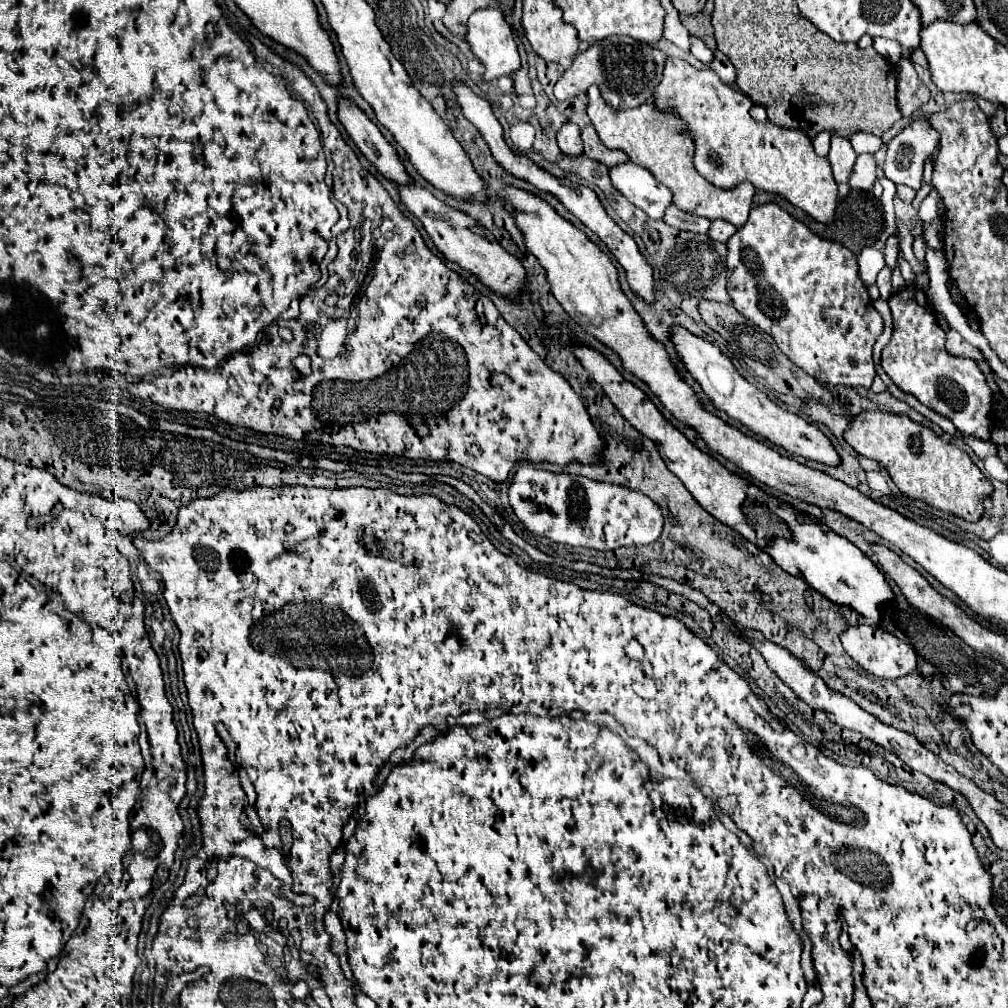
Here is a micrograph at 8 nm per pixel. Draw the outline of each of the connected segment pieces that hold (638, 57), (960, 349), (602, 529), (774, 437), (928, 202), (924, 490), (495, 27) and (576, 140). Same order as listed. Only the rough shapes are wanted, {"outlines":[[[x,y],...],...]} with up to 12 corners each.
{"outlines":[[[623,35],[591,45],[557,101],[601,89],[613,109],[651,101],[667,55]],[[955,329],[945,335],[949,355],[985,361],[977,347],[969,345]],[[519,467],[509,501],[555,543],[653,543],[657,503],[627,487]],[[671,327],[685,369],[719,411],[791,455],[841,457],[777,407],[707,339]],[[931,191],[917,209],[919,221],[933,221],[939,217],[937,191]],[[861,411],[843,437],[903,495],[981,519],[991,481],[899,413]],[[497,7],[469,17],[467,43],[485,81],[519,69],[513,31]],[[563,125],[557,143],[567,157],[583,155],[579,127]]]}

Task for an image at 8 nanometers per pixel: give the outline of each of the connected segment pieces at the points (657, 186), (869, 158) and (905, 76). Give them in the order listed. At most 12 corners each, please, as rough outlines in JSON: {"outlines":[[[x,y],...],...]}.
{"outlines":[[[631,161],[609,167],[611,185],[661,219],[671,191]],[[859,155],[849,187],[871,191],[877,179],[873,155]],[[901,59],[897,103],[903,117],[917,113],[931,93],[913,63]]]}

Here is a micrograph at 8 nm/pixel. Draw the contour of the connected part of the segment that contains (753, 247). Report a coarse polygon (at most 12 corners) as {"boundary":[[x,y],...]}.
{"boundary":[[775,203],[727,293],[817,381],[871,387],[883,319],[855,255]]}

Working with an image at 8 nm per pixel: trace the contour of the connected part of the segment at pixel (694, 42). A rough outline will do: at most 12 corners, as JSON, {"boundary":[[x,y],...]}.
{"boundary":[[691,37],[691,53],[705,65],[713,59],[699,37]]}

